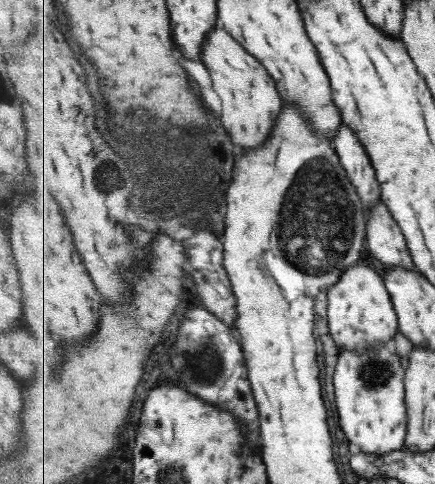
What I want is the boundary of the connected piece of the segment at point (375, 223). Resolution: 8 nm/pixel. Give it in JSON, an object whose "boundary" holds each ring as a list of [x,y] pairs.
{"boundary":[[[383,199],[377,201],[370,212],[368,240],[370,252],[387,267],[401,266],[419,272],[406,237]]]}

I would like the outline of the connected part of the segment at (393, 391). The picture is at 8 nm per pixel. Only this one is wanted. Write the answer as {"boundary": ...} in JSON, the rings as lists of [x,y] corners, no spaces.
{"boundary":[[[388,340],[357,353],[340,351],[334,374],[339,422],[349,442],[369,454],[383,455],[403,449],[408,435],[408,403],[405,390],[407,364],[397,353],[395,340]]]}

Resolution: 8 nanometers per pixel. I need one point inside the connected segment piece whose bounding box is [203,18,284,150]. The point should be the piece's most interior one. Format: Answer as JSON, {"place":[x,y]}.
{"place":[251,103]}

